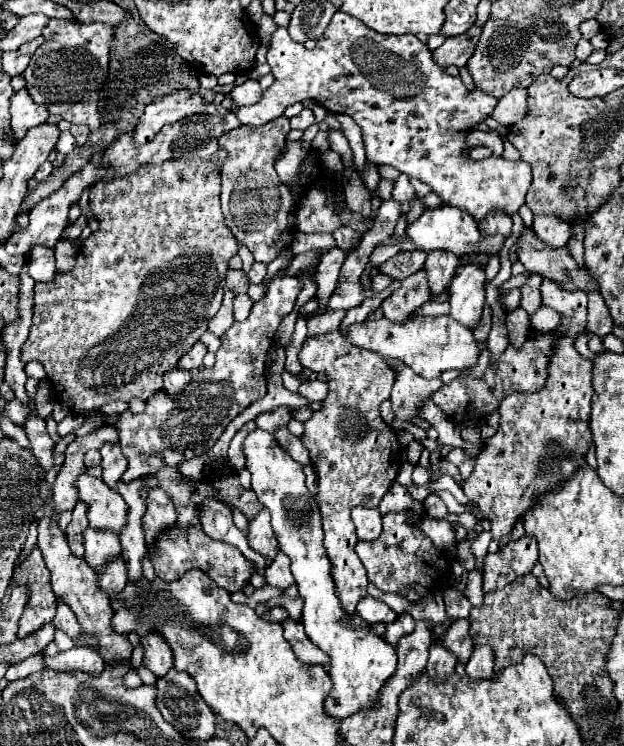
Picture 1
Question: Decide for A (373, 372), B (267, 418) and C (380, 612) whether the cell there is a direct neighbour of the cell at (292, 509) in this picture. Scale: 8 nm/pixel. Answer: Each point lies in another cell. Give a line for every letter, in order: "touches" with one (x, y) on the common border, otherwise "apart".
A: touches (330, 560)
B: touches (265, 430)
C: touches (363, 619)

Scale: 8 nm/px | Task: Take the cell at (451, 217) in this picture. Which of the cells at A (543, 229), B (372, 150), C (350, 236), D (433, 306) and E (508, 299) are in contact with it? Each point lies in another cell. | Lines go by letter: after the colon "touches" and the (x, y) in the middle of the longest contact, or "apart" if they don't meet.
A: apart
B: touches (462, 209)
C: apart
D: apart
E: apart

